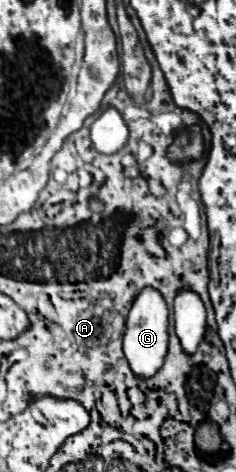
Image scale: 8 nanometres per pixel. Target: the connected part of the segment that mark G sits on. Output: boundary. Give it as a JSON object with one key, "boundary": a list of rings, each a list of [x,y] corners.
{"boundary":[[[150,286],[142,288],[134,298],[130,314],[126,318],[126,334],[124,334],[124,354],[130,362],[130,368],[140,378],[154,376],[166,356],[168,350],[168,306],[162,294]]]}

